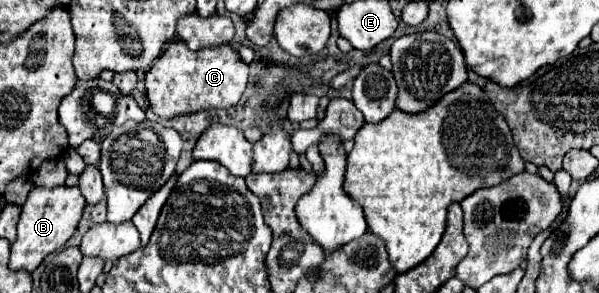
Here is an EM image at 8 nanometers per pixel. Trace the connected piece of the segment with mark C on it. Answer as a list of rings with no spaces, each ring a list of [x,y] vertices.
[[[171,40],[159,60],[155,60],[145,74],[145,90],[153,112],[161,118],[173,118],[207,108],[235,106],[247,88],[247,80],[249,64],[241,60],[239,52],[231,44],[191,52],[191,48],[185,48],[183,40]]]

